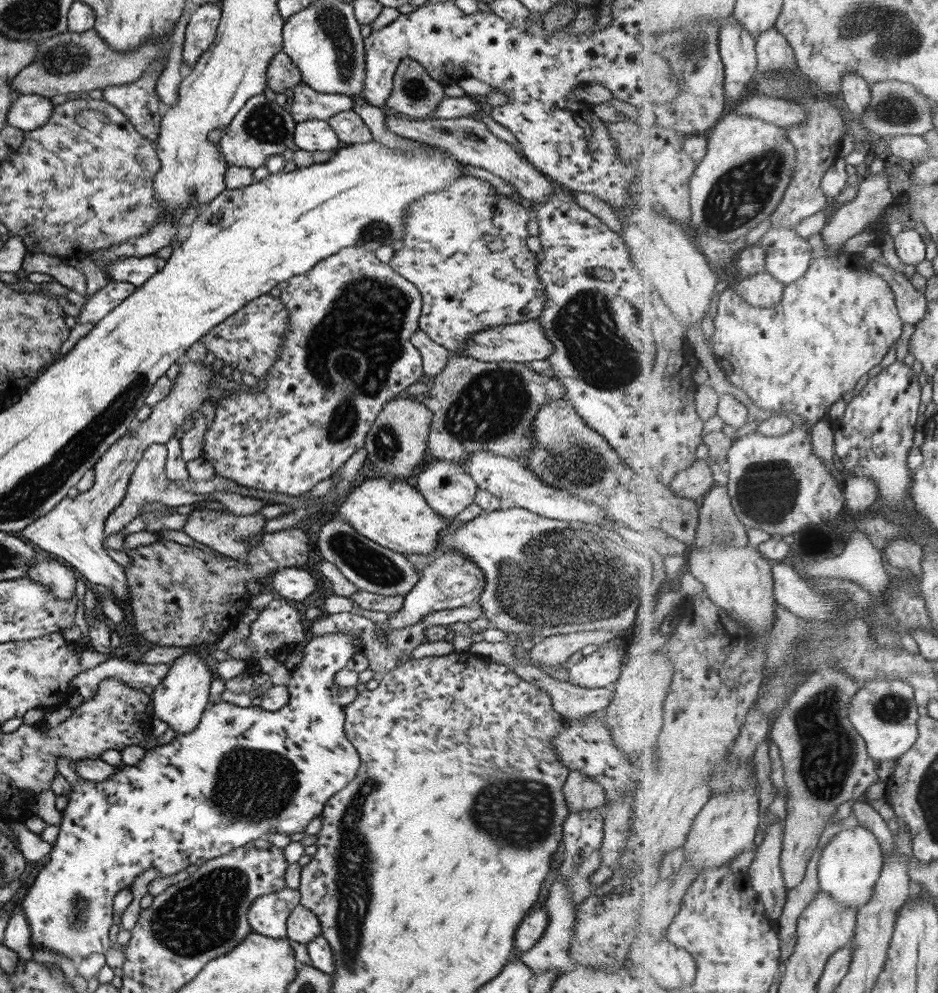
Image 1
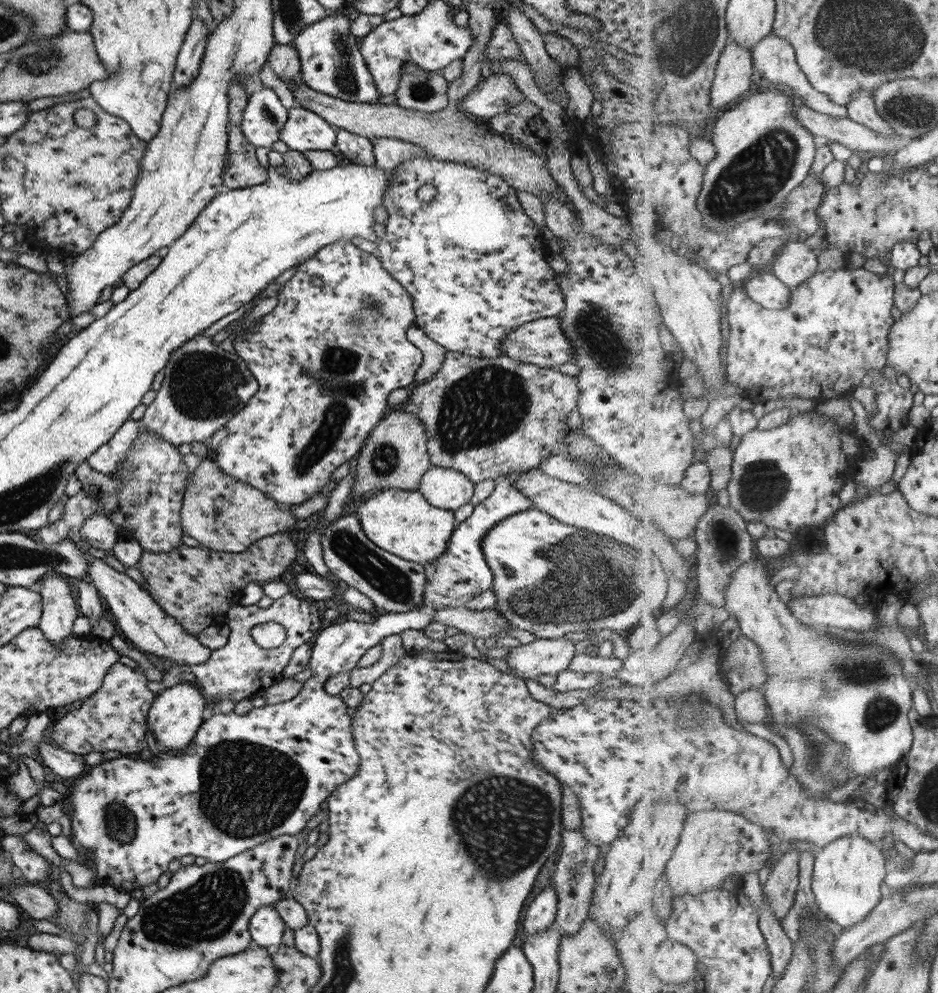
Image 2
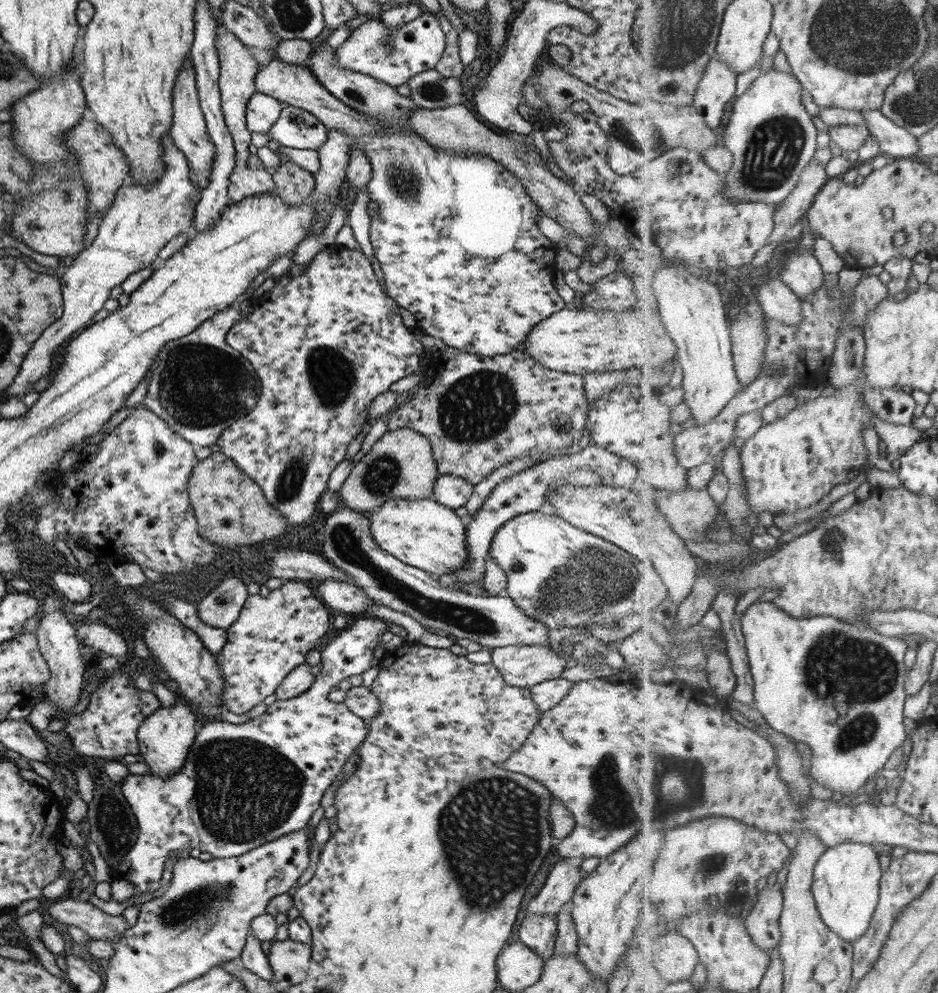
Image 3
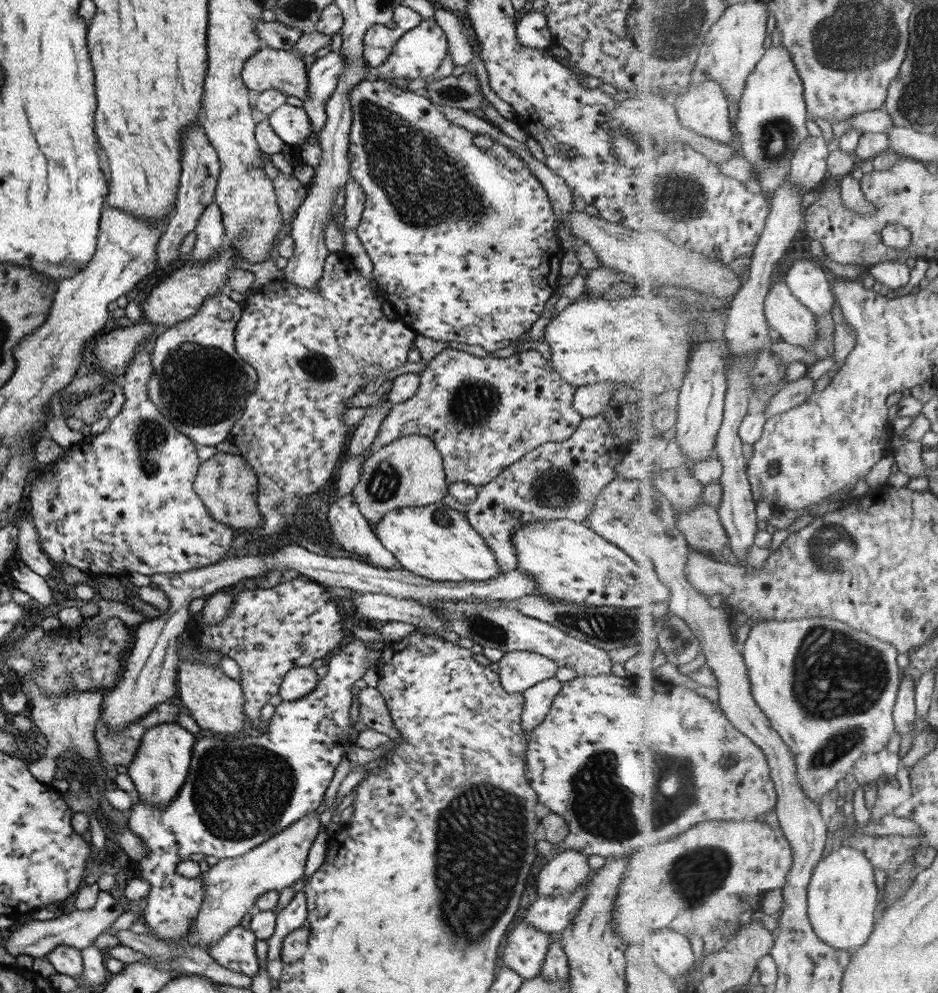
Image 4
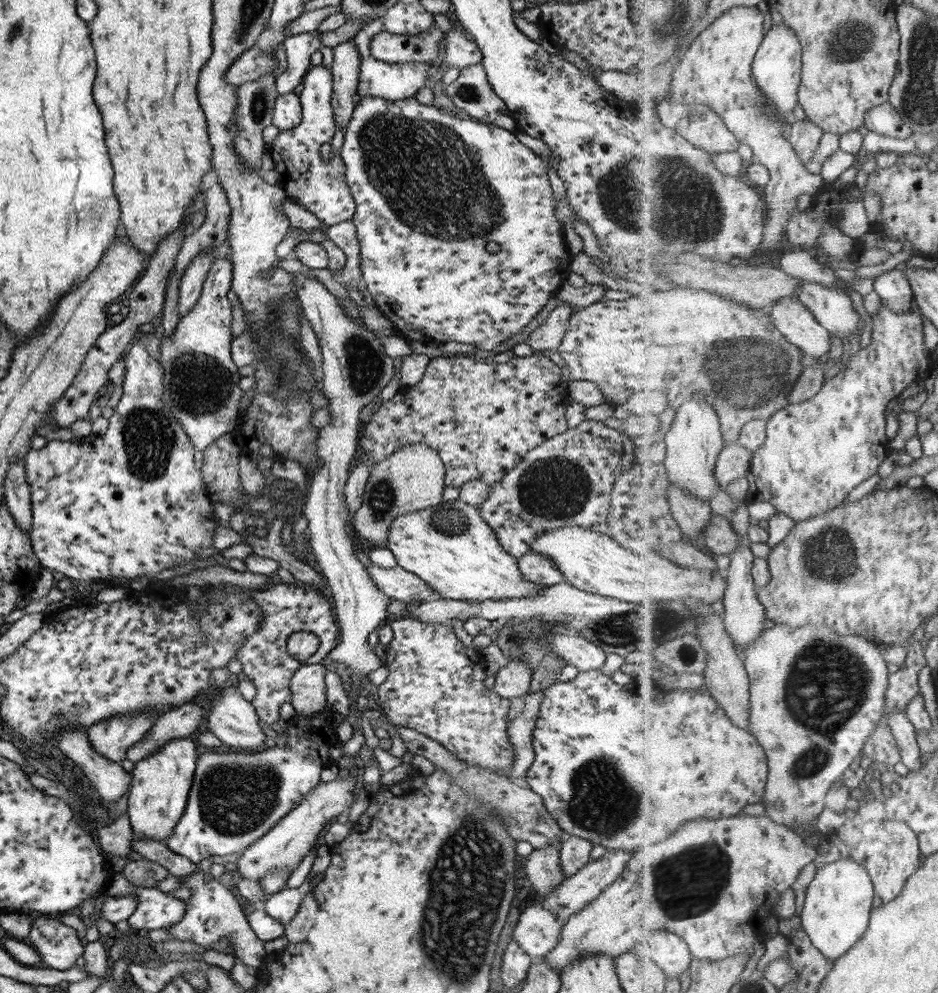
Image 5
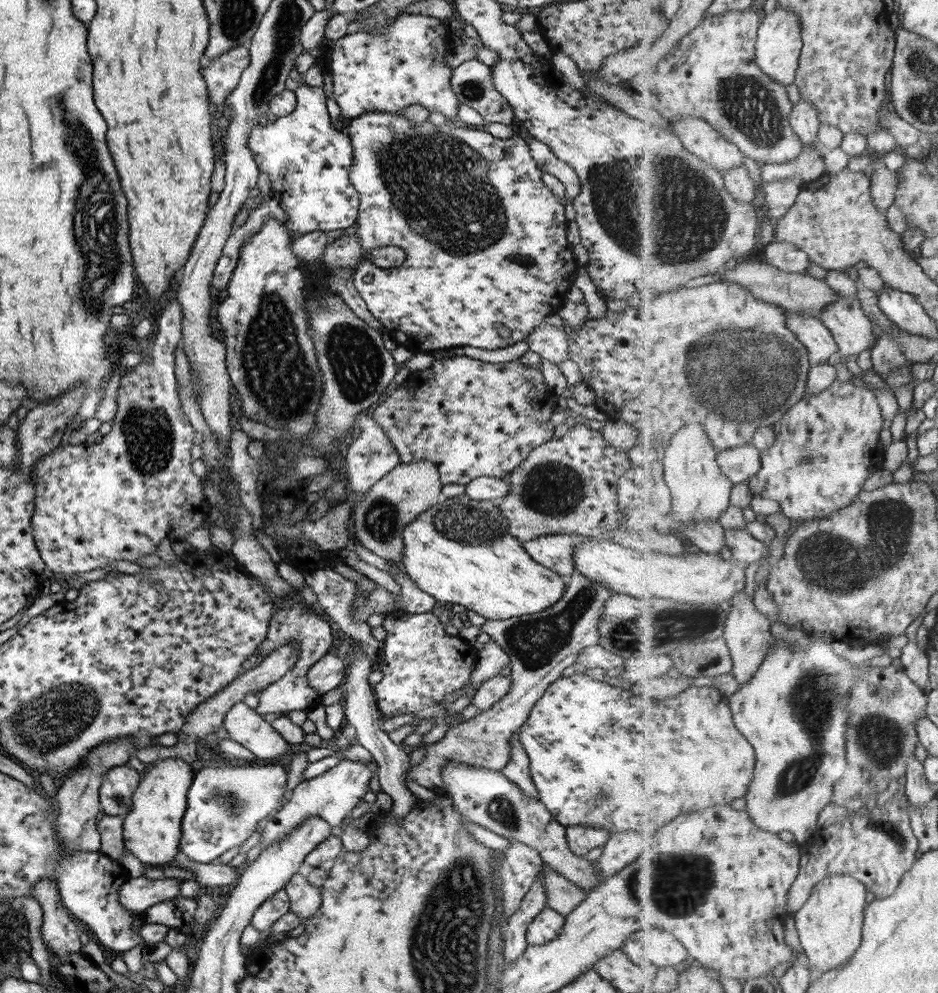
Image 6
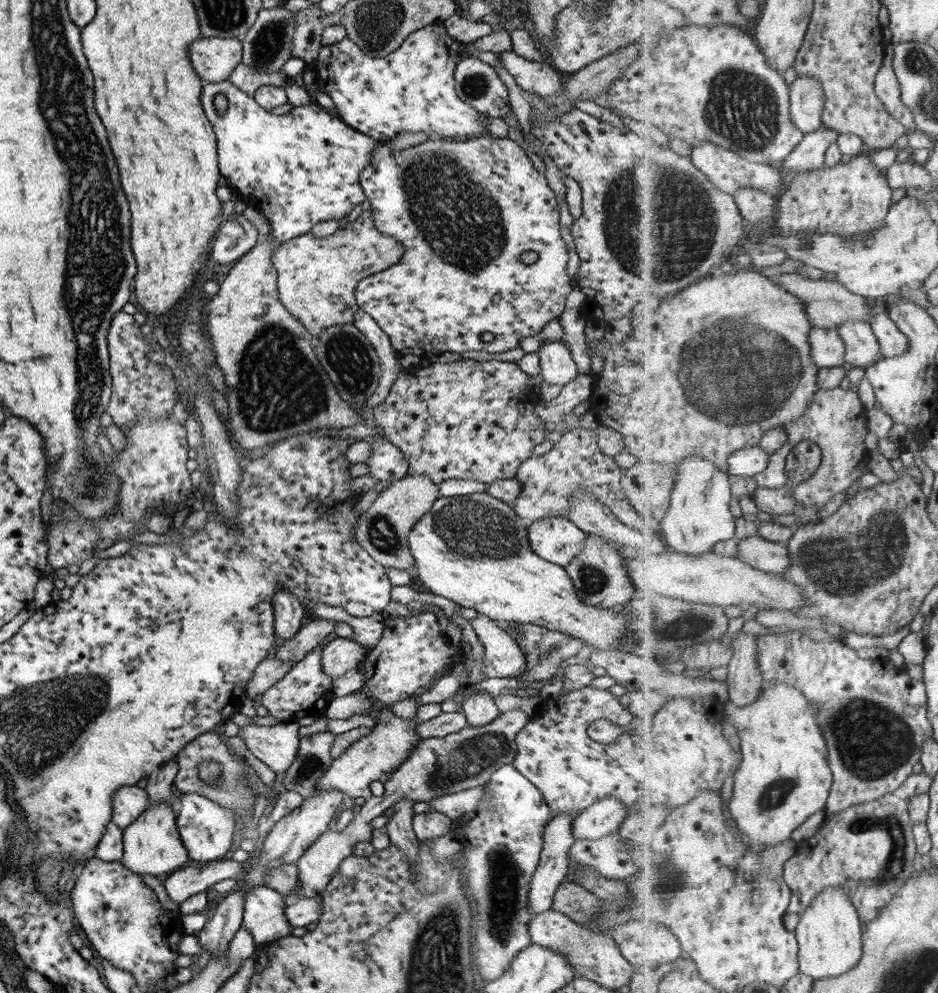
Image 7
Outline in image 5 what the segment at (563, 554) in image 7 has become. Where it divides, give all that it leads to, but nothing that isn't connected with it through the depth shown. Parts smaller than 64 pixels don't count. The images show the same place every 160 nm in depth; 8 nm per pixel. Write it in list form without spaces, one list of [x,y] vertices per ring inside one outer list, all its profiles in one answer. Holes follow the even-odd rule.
[[[532,550],[527,551],[521,558],[516,559],[520,573],[526,576],[530,582],[536,582],[540,586],[551,586],[557,583],[565,582],[563,575],[556,570],[554,564],[545,558],[536,554]]]

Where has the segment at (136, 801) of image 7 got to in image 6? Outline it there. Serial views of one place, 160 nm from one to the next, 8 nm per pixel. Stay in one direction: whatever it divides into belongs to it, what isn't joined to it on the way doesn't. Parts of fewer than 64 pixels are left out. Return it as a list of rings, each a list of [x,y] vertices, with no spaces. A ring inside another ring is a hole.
[[[127,764],[111,768],[102,777],[98,788],[100,816],[125,816],[131,811],[131,796],[140,779],[140,774]]]

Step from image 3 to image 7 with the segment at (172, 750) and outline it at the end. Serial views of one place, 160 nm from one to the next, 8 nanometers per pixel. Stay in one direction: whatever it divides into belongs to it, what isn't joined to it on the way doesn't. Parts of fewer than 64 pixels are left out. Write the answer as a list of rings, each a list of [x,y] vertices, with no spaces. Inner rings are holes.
[[[153,804],[122,830],[122,859],[120,864],[134,874],[171,874],[188,860],[176,829],[176,813],[169,804]]]

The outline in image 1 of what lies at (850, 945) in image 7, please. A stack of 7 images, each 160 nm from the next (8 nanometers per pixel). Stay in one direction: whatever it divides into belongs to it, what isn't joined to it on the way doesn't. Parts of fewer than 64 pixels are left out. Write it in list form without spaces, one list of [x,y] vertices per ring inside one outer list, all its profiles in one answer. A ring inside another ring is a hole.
[[[858,825],[853,830],[847,829],[837,833],[823,848],[818,862],[820,890],[828,892],[829,896],[846,907],[861,908],[872,899],[884,870],[884,855],[880,840],[868,828]]]

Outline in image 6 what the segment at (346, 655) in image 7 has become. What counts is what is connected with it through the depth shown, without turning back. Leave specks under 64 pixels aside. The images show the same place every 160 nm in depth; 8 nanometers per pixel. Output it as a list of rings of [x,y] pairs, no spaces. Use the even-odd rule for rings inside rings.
[[[325,653],[309,667],[306,674],[308,685],[316,690],[319,696],[337,688],[346,673],[346,660],[337,654]]]

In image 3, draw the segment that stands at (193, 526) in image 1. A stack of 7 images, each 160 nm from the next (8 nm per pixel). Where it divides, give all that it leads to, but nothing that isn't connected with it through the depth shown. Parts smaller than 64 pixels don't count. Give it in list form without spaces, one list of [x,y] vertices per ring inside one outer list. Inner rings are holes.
[[[219,451],[193,465],[186,491],[199,536],[226,550],[275,538],[288,525],[281,513],[265,500],[259,486]]]

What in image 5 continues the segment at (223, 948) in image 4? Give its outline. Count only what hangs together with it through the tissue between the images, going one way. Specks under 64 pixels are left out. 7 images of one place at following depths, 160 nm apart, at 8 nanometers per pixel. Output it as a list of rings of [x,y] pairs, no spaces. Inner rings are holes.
[[[326,706],[313,714],[312,719],[307,715],[296,715],[289,722],[285,721],[282,729],[285,746],[278,748],[261,748],[251,754],[230,752],[226,748],[203,752],[195,760],[195,770],[185,810],[175,823],[170,835],[164,843],[175,854],[183,856],[189,861],[198,863],[210,856],[225,856],[226,854],[240,853],[253,841],[261,838],[277,821],[293,810],[293,806],[301,803],[305,794],[320,783],[321,769],[329,765],[329,748],[340,745],[332,726],[331,714]],[[202,871],[179,877],[178,881],[182,885],[184,894],[184,913],[176,923],[166,926],[165,931],[170,940],[185,940],[185,942],[193,942],[206,950],[211,950],[215,942],[225,937],[228,940],[226,947],[231,948],[229,954],[236,956],[241,964],[258,969],[267,955],[263,951],[264,941],[255,936],[244,911],[239,907],[229,889],[220,884],[219,880],[209,876],[204,878]]]

